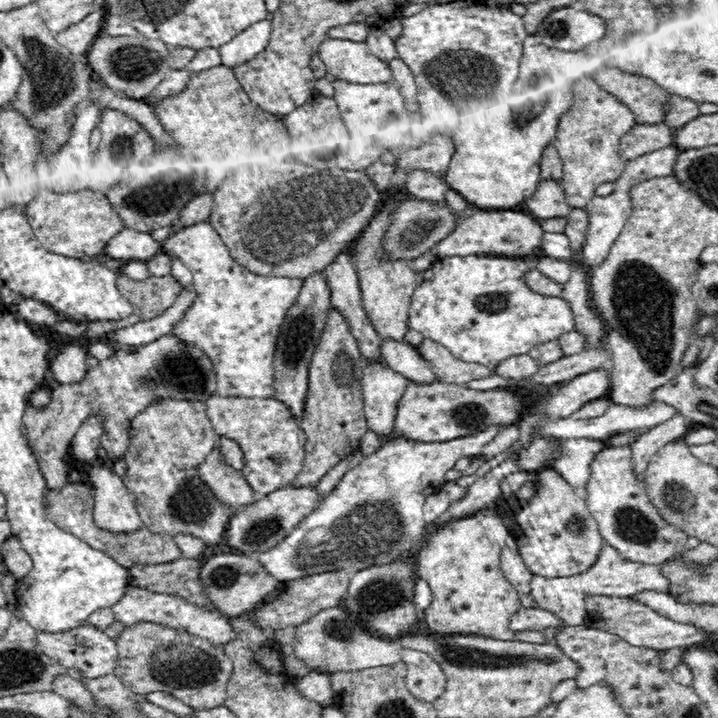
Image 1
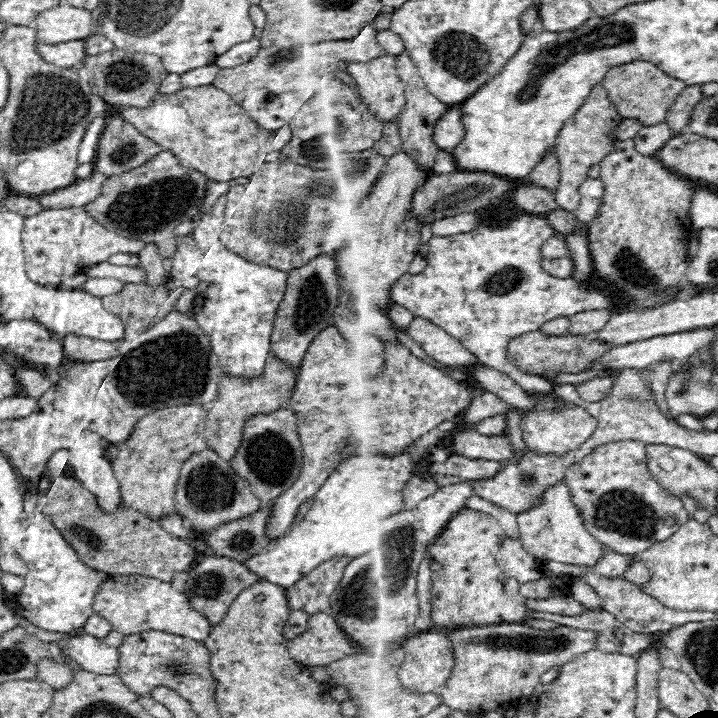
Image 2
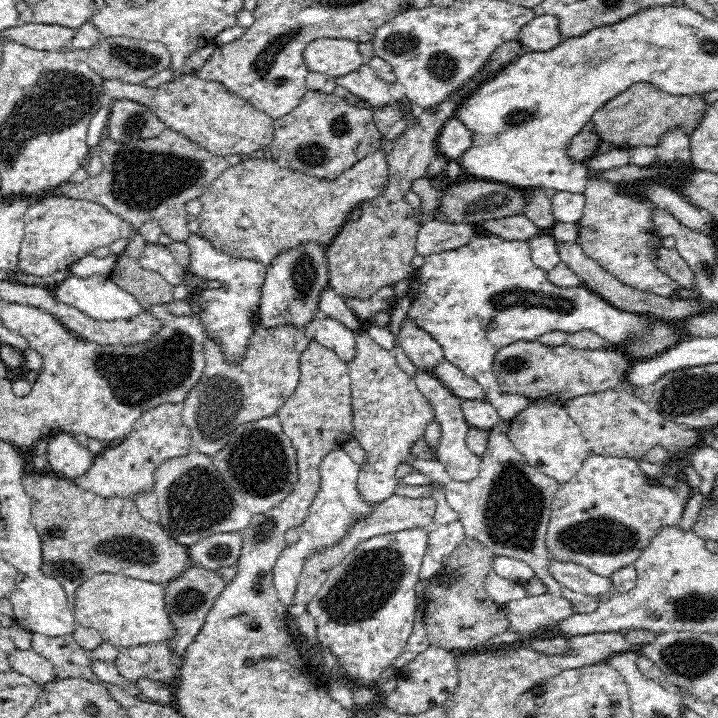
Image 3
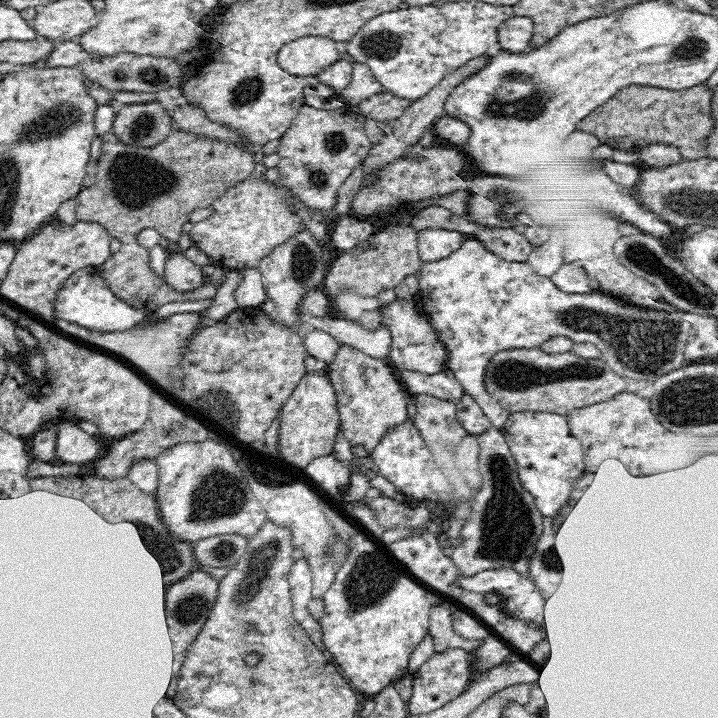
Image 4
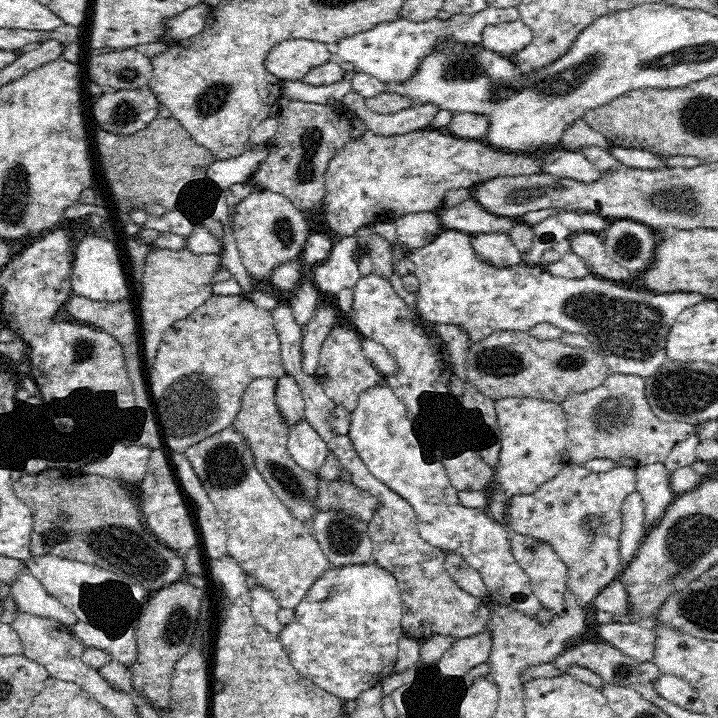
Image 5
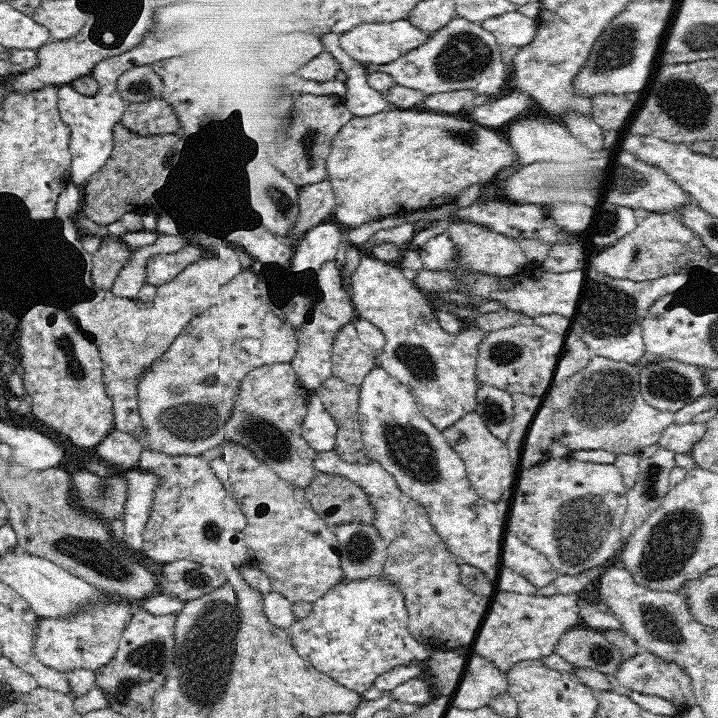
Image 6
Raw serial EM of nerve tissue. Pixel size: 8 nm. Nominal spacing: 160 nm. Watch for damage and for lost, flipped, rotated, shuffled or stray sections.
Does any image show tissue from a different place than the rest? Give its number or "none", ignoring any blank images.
none

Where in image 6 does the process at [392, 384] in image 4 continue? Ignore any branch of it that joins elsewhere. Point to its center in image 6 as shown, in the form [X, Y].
[353, 359]

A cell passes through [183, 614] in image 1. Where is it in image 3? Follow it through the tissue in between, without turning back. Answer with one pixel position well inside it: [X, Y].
[126, 612]

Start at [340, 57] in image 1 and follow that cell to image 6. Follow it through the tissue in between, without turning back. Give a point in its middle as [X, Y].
[285, 55]

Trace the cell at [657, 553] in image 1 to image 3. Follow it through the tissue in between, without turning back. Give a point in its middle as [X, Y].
[604, 518]

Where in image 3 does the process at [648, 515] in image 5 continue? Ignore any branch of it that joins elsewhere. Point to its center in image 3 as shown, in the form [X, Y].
[680, 587]

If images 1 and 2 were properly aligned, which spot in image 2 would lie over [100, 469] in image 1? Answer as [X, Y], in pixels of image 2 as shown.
[102, 467]

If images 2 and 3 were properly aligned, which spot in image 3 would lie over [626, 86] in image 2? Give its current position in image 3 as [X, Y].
[620, 103]

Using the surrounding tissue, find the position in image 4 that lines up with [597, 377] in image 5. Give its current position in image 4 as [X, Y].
[603, 388]

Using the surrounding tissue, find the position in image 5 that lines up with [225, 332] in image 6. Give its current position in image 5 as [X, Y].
[206, 341]

